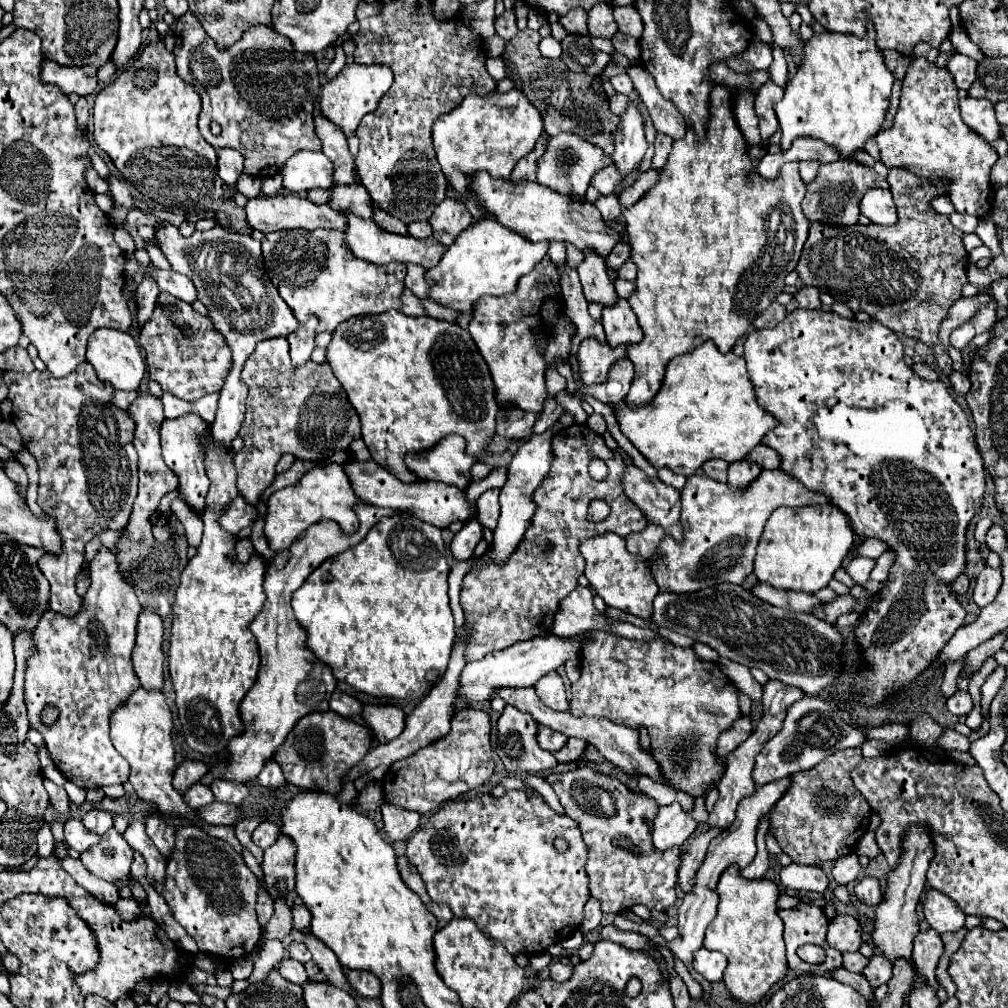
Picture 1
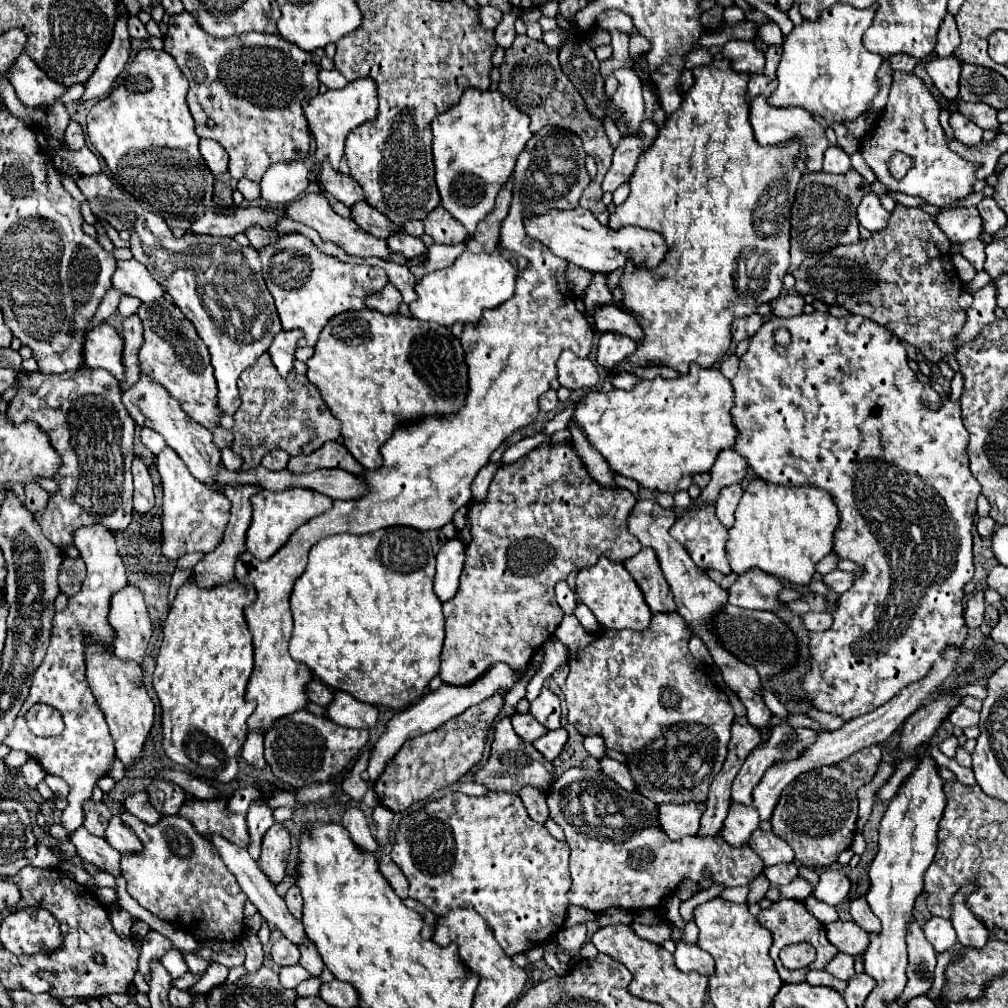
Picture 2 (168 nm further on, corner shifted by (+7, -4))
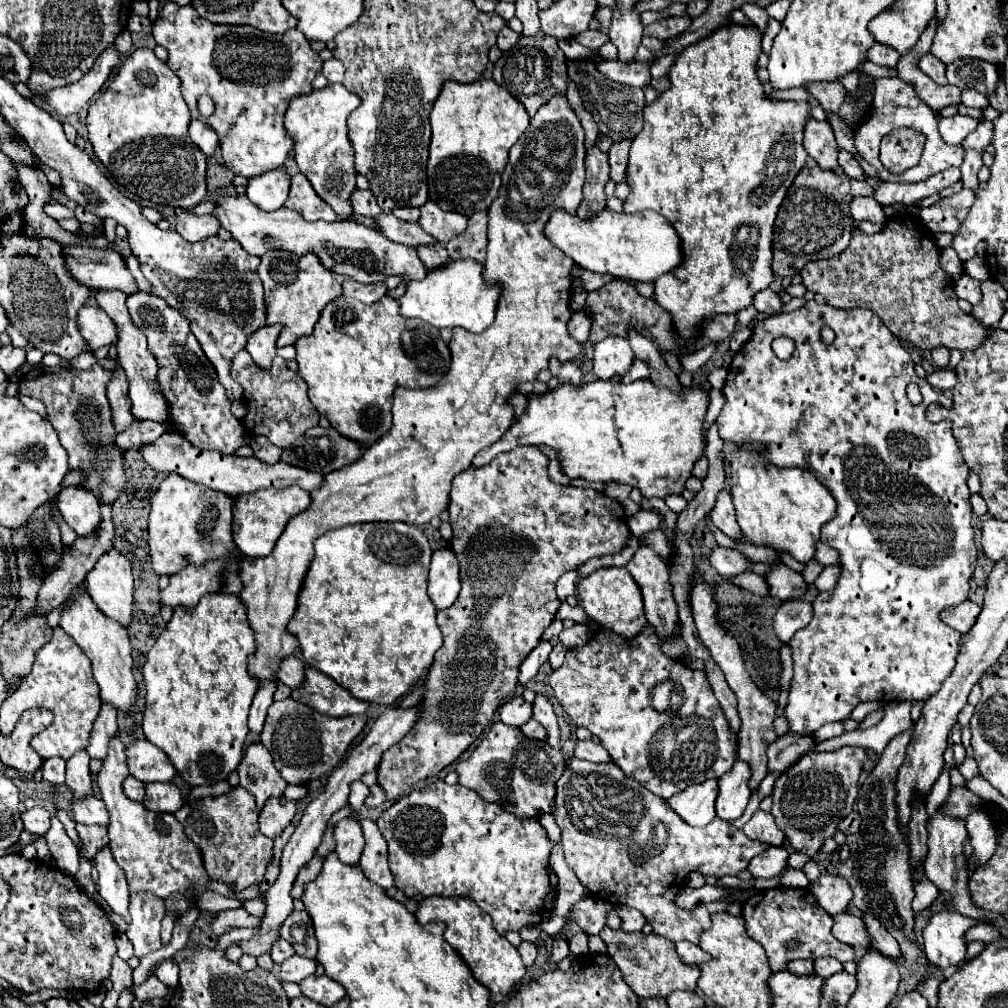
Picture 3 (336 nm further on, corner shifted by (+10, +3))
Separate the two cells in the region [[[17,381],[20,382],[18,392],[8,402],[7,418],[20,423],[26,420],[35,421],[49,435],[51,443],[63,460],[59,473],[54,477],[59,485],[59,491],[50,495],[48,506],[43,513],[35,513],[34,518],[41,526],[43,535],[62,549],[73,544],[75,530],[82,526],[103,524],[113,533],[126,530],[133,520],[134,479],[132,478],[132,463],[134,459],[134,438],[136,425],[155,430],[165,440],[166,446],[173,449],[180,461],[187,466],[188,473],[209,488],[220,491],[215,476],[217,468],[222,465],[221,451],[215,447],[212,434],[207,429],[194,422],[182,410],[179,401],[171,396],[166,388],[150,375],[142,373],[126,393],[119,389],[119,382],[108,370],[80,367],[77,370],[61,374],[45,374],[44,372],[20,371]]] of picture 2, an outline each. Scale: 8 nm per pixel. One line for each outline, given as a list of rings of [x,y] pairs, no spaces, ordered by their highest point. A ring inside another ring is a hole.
[[[83,366],[61,374],[21,370],[17,381],[20,382],[20,388],[8,402],[7,418],[16,423],[26,420],[39,423],[42,430],[49,435],[53,447],[58,450],[63,460],[59,473],[54,477],[60,490],[50,495],[48,506],[43,513],[34,515],[36,522],[41,526],[43,535],[62,549],[68,544],[73,544],[73,534],[82,526],[98,523],[103,524],[113,533],[126,530],[134,515],[132,463],[136,424],[123,404],[119,382],[108,370]]]
[[[142,373],[139,381],[135,382],[129,390],[126,390],[126,393],[122,393],[122,401],[136,425],[142,428],[147,427],[161,434],[166,446],[176,452],[180,461],[184,462],[184,466],[187,466],[188,473],[192,477],[197,478],[199,482],[203,482],[209,488],[220,491],[215,476],[217,468],[222,465],[221,451],[215,447],[212,434],[208,433],[208,430],[200,426],[198,422],[188,418],[179,405],[179,401],[173,398],[171,393],[162,384],[159,384],[159,381]]]

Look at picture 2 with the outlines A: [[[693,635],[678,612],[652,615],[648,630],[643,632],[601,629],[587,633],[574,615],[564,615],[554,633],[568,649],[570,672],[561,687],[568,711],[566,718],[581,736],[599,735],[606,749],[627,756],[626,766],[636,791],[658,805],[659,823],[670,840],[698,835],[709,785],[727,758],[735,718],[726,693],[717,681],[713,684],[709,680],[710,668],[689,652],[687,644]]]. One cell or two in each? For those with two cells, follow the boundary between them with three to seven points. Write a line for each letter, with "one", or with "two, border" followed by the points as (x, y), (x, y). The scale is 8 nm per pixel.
A: two, border (705, 801), (692, 800), (682, 803), (669, 802), (658, 805)

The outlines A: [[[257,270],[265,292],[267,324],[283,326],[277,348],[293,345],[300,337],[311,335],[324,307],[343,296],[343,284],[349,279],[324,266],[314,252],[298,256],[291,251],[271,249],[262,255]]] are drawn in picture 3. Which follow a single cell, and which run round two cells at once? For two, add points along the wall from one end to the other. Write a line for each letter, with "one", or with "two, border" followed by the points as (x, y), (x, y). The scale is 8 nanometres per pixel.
A: one

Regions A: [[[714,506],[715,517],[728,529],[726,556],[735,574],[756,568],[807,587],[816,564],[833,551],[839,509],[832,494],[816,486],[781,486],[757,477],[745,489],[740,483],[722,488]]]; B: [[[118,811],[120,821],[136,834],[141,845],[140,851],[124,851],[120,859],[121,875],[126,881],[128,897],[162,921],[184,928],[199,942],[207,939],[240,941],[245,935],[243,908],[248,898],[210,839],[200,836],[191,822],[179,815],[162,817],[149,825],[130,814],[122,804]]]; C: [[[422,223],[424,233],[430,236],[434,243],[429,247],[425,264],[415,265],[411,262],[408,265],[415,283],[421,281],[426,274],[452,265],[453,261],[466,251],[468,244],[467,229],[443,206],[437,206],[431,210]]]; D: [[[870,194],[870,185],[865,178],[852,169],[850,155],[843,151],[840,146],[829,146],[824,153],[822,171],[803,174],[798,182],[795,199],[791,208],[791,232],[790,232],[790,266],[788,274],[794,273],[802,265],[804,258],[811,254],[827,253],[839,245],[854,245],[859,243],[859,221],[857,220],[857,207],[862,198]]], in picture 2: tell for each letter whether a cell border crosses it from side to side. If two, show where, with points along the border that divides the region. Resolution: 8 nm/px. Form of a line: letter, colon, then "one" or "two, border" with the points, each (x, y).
A: two, border (743, 488), (734, 509), (730, 529)
B: one
C: two, border (466, 241), (464, 240), (456, 244), (433, 243)
D: two, border (852, 169), (845, 173), (822, 171)

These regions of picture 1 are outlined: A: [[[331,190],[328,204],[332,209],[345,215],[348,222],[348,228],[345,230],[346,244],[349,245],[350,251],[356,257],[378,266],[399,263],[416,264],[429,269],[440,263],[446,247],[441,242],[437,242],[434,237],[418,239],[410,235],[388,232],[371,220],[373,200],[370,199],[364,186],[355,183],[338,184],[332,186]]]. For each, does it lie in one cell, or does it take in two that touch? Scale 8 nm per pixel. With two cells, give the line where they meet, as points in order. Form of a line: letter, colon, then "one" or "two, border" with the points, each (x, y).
A: two, border (344, 214), (350, 212), (355, 216), (370, 219)

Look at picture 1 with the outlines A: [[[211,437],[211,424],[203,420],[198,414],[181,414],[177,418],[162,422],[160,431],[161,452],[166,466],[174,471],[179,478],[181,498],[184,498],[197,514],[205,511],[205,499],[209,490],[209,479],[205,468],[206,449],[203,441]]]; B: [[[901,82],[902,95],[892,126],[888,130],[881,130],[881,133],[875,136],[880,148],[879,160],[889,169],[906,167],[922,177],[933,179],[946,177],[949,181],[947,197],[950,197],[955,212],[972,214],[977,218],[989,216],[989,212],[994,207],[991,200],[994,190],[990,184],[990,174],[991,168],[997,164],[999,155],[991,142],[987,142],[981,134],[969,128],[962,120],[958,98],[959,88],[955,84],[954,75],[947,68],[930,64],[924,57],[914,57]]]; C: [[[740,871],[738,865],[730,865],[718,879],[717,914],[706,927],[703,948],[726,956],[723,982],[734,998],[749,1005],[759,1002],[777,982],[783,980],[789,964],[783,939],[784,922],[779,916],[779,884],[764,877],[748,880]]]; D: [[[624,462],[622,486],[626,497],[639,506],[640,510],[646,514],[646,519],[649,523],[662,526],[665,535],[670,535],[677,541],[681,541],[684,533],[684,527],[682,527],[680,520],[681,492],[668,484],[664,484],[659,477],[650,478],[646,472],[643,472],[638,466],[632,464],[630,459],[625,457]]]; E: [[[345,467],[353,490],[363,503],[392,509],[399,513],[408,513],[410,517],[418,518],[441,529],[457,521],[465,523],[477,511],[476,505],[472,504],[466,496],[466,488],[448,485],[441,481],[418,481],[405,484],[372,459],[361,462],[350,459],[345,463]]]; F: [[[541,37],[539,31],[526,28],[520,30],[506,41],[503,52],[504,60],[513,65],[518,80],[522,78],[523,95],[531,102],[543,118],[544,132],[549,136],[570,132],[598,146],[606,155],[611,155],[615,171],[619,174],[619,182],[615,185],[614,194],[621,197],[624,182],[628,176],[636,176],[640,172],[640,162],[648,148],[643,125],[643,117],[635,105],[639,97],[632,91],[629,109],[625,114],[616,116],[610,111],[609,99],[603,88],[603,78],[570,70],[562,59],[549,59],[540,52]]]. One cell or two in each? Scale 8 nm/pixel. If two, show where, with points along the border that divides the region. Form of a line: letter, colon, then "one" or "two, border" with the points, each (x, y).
A: one
B: one
C: one
D: one
E: one
F: two, border (620, 117), (620, 123), (614, 137), (612, 154)

